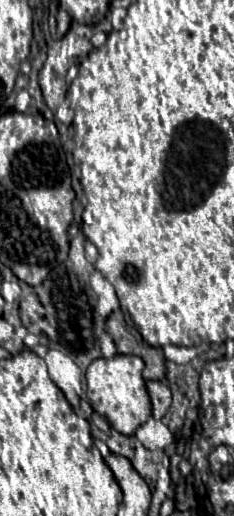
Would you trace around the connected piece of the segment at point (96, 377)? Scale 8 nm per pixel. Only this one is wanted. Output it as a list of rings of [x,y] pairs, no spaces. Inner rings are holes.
[[[116,354],[112,358],[98,358],[86,370],[86,396],[90,406],[108,418],[110,426],[120,434],[132,436],[150,416],[152,416],[152,402],[146,390],[146,380],[142,378],[144,362],[138,356]]]

